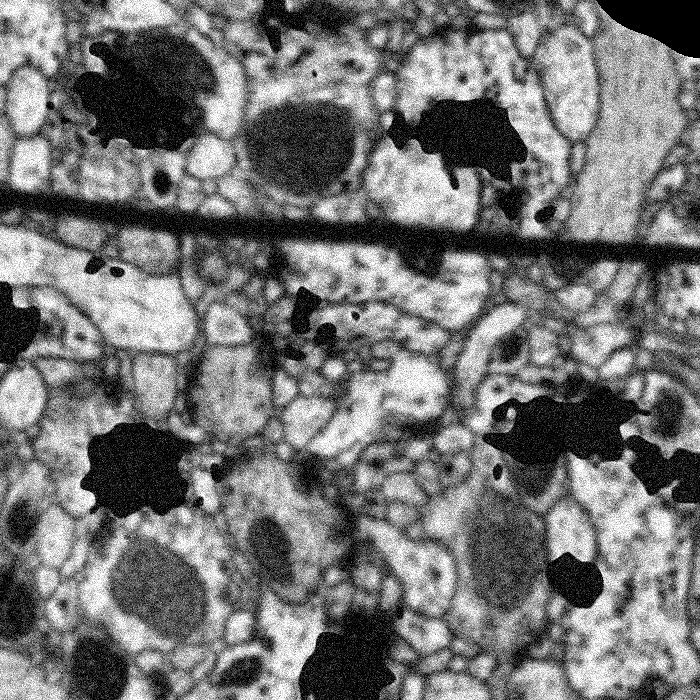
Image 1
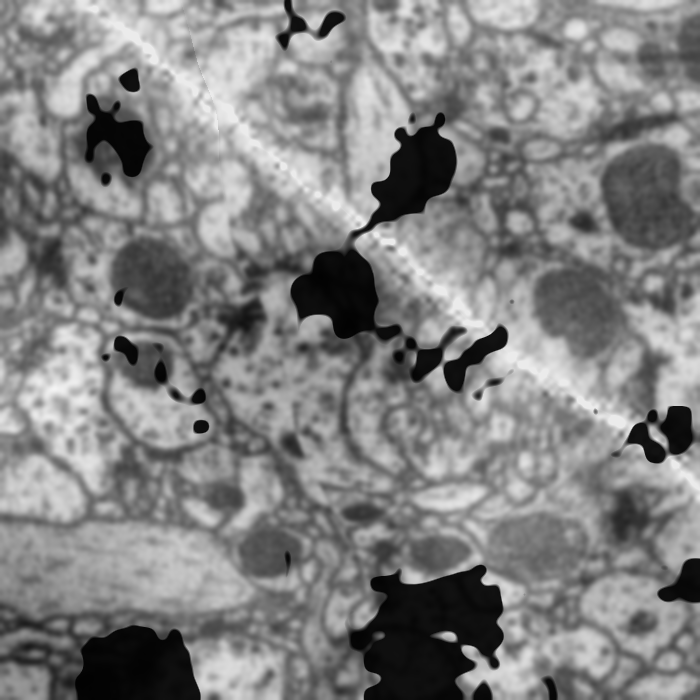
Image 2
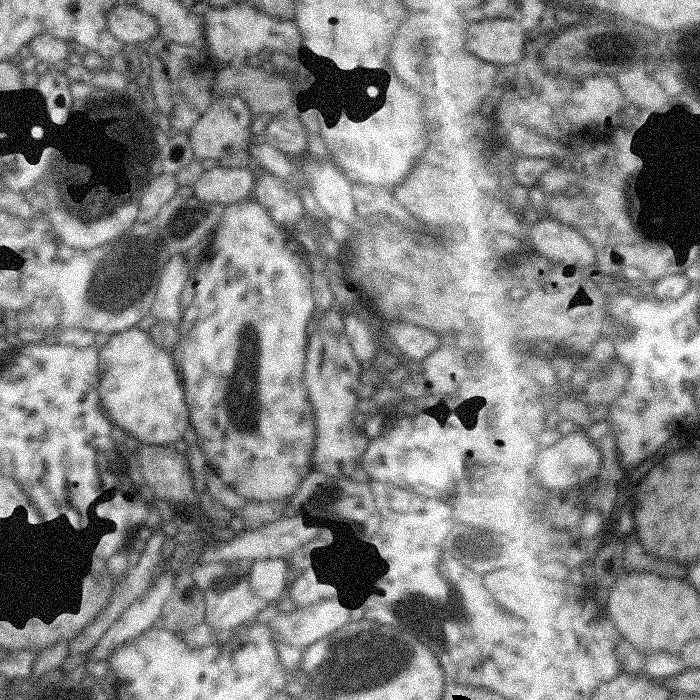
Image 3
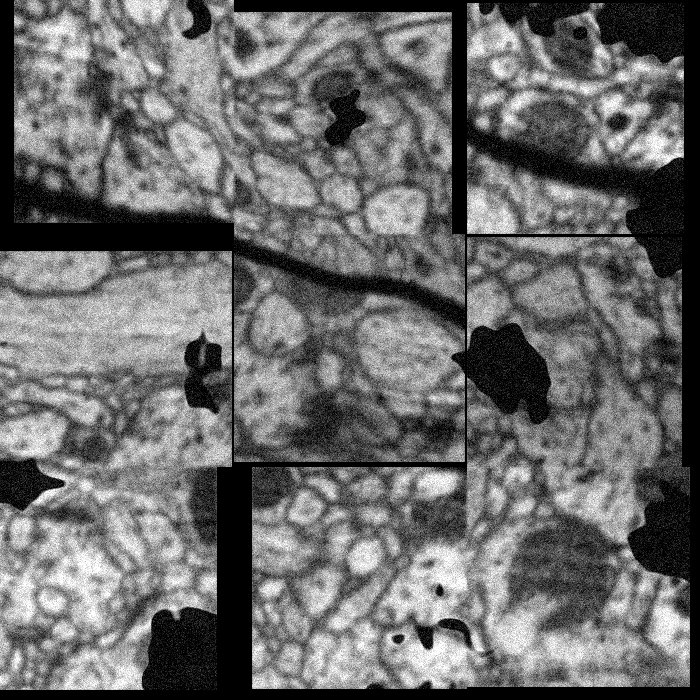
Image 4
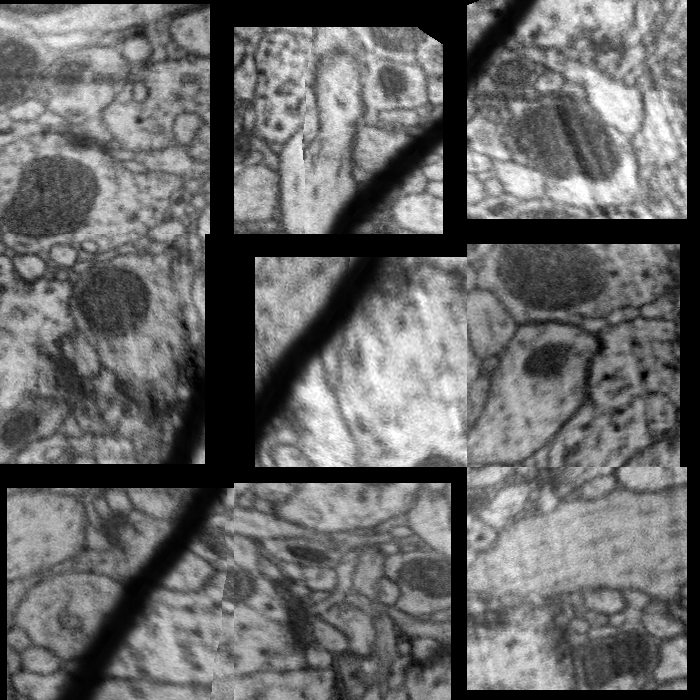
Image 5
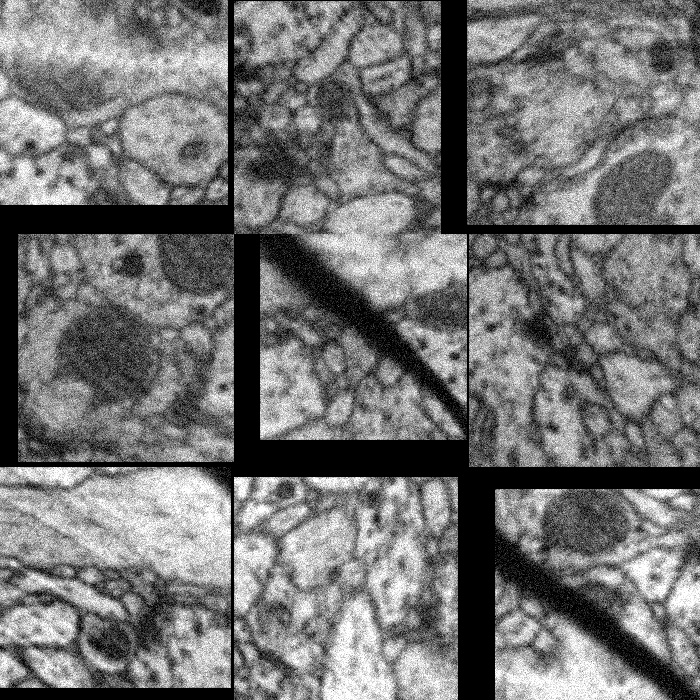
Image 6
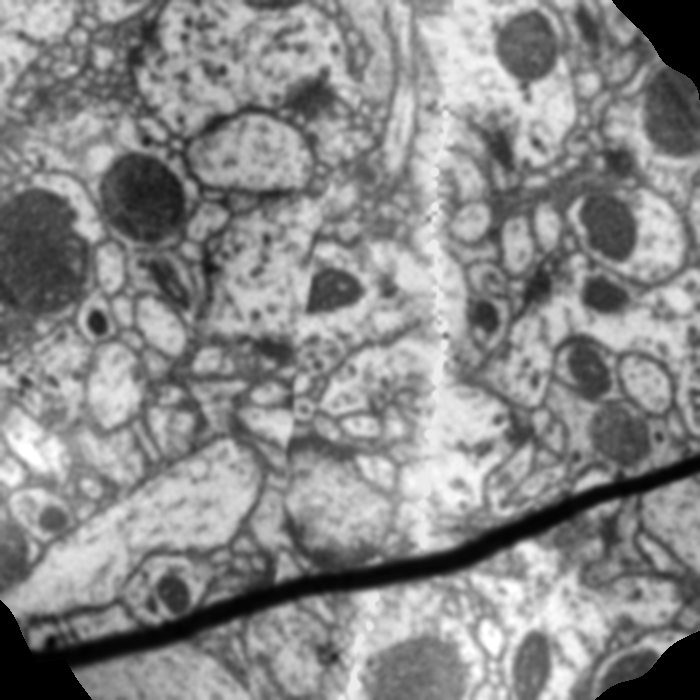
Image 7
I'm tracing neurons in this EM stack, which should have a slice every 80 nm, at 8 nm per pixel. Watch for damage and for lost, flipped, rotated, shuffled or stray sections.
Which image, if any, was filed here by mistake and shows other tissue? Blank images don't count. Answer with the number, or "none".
none

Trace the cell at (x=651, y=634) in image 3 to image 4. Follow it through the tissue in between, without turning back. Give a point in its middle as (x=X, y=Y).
(x=411, y=352)

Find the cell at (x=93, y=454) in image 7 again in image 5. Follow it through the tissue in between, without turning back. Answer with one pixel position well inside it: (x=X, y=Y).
(x=378, y=151)

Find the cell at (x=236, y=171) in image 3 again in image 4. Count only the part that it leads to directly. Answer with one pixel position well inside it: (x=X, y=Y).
(x=398, y=217)

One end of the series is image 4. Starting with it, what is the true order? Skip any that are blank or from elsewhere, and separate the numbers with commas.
4, 6, 2, 5, 1, 7, 3

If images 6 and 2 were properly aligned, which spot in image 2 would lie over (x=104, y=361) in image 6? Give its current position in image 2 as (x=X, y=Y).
(x=580, y=314)

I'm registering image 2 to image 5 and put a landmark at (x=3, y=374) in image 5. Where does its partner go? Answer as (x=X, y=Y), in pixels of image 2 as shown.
(x=693, y=396)

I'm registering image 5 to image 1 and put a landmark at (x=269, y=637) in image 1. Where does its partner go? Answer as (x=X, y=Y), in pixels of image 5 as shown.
(x=33, y=292)

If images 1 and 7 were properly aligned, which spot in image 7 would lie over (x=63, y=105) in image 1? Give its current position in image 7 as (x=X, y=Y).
(x=2, y=356)

